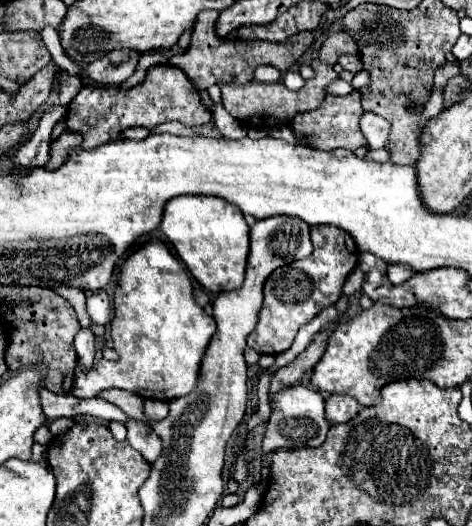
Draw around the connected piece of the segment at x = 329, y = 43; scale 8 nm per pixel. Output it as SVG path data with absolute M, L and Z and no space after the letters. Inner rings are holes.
M337 32L337 34L331 34L323 42L323 46L319 50L319 60L333 66L333 64L337 64L337 58L343 54L357 54L357 44L353 42L353 38L349 38L349 34Z

